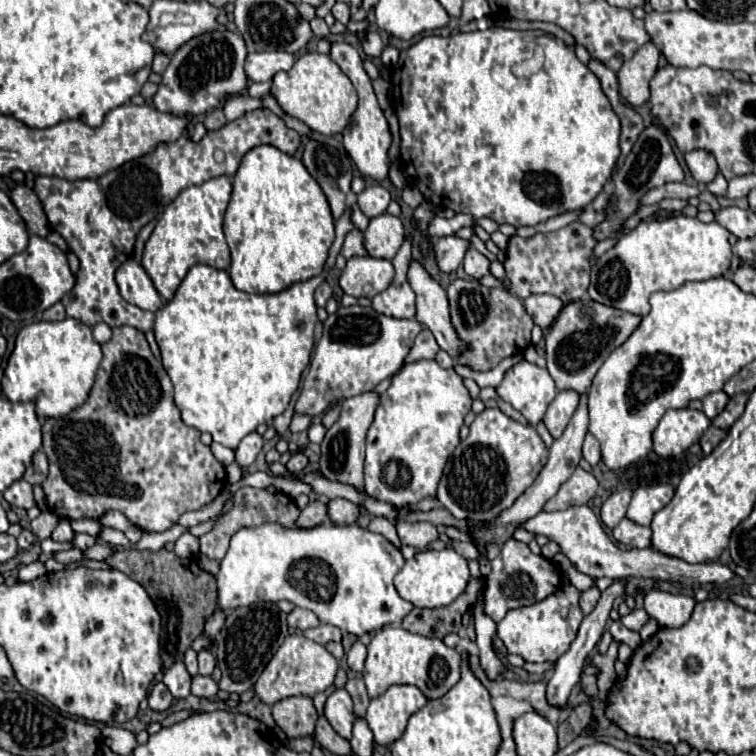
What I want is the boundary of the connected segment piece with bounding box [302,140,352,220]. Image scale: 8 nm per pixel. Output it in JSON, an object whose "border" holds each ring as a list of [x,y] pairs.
{"border":[[[308,140],[302,146],[302,162],[312,178],[320,184],[330,202],[332,214],[338,220],[346,210],[346,194],[350,192],[352,182],[352,166],[348,154],[342,150],[342,146],[324,146],[316,140]]]}

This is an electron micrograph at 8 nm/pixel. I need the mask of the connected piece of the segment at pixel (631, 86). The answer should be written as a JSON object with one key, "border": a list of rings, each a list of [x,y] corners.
{"border":[[[648,42],[628,62],[622,64],[618,72],[618,82],[620,82],[620,94],[628,104],[640,106],[648,100],[650,96],[648,82],[658,70],[658,58],[660,50]]]}

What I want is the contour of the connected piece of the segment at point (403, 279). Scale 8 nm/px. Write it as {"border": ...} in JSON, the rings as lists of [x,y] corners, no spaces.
{"border":[[[410,240],[402,244],[392,264],[396,268],[396,276],[384,292],[372,298],[372,308],[392,318],[414,318],[416,316],[416,296],[406,276],[408,266],[410,266]]]}

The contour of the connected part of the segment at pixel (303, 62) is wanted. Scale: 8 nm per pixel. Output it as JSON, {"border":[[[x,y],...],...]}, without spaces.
{"border":[[[306,52],[298,56],[290,72],[278,72],[272,80],[272,96],[286,114],[302,120],[306,126],[310,126],[310,130],[324,136],[342,134],[358,108],[358,94],[350,78],[330,56],[318,52]]]}

